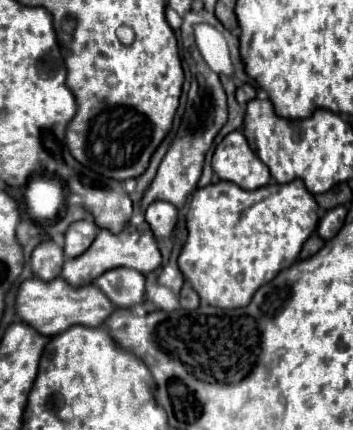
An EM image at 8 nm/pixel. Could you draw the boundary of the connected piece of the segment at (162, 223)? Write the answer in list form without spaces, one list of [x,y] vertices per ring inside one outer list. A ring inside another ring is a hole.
[[[154,201],[154,205],[150,205],[146,209],[146,221],[154,229],[154,235],[158,239],[162,239],[162,237],[170,235],[170,231],[176,227],[178,209],[168,201]]]

